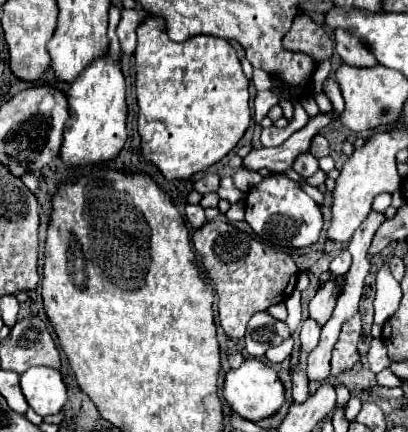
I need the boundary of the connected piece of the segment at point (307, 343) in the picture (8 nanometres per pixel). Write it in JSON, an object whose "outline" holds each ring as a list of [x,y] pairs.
{"outline":[[[306,319],[300,329],[300,349],[310,353],[318,345],[318,339],[320,339],[320,327],[312,319]]]}

